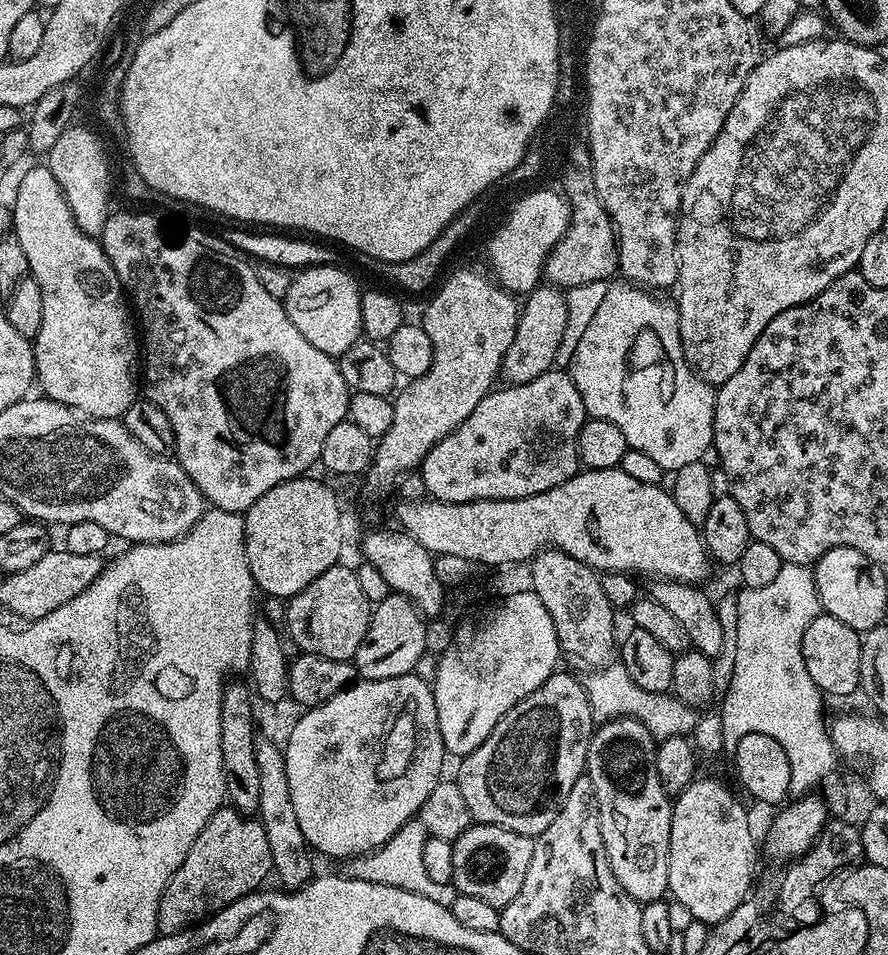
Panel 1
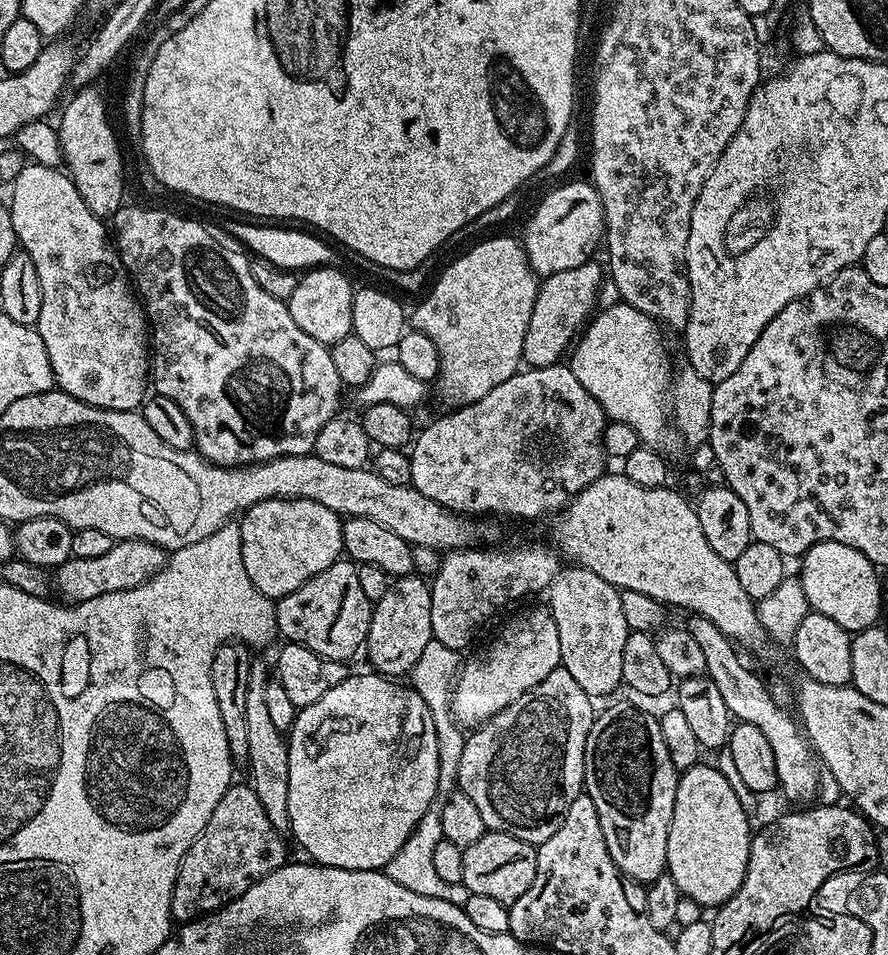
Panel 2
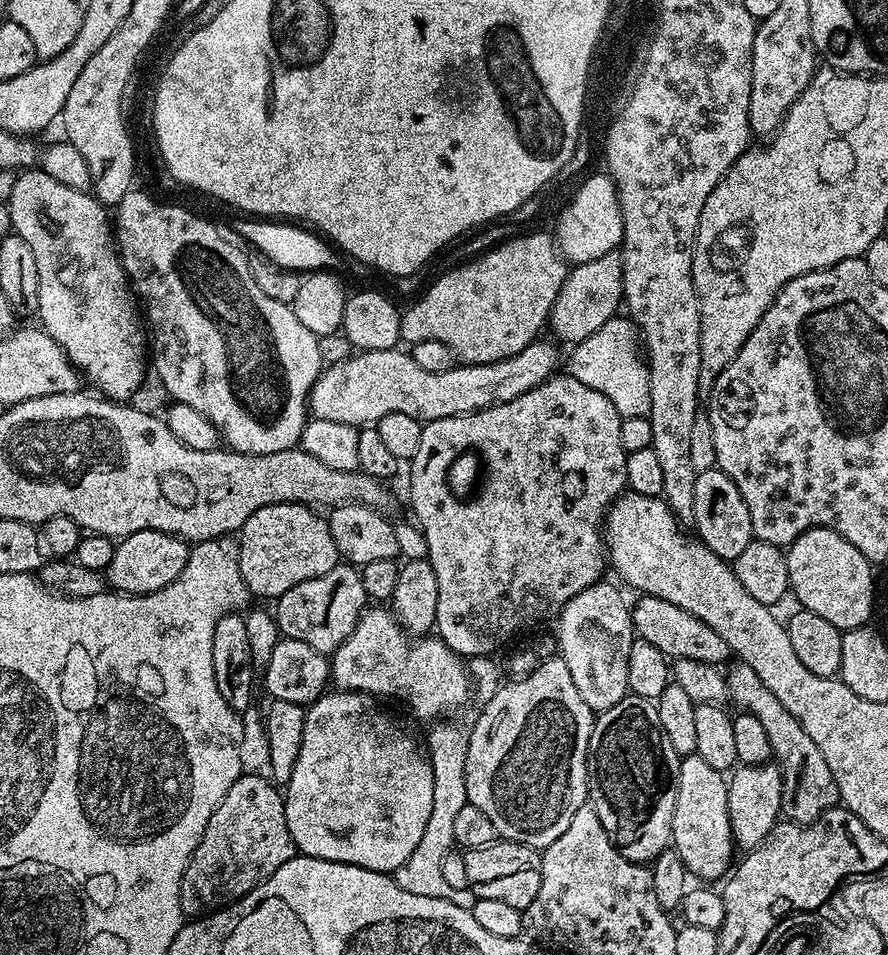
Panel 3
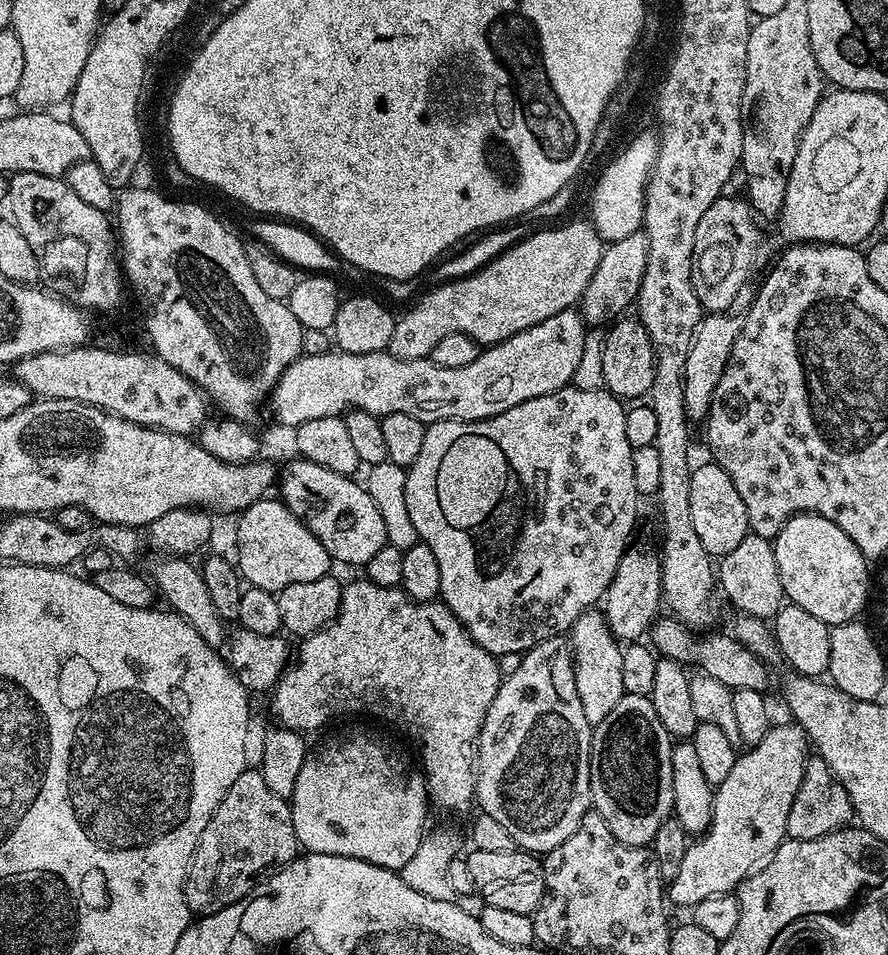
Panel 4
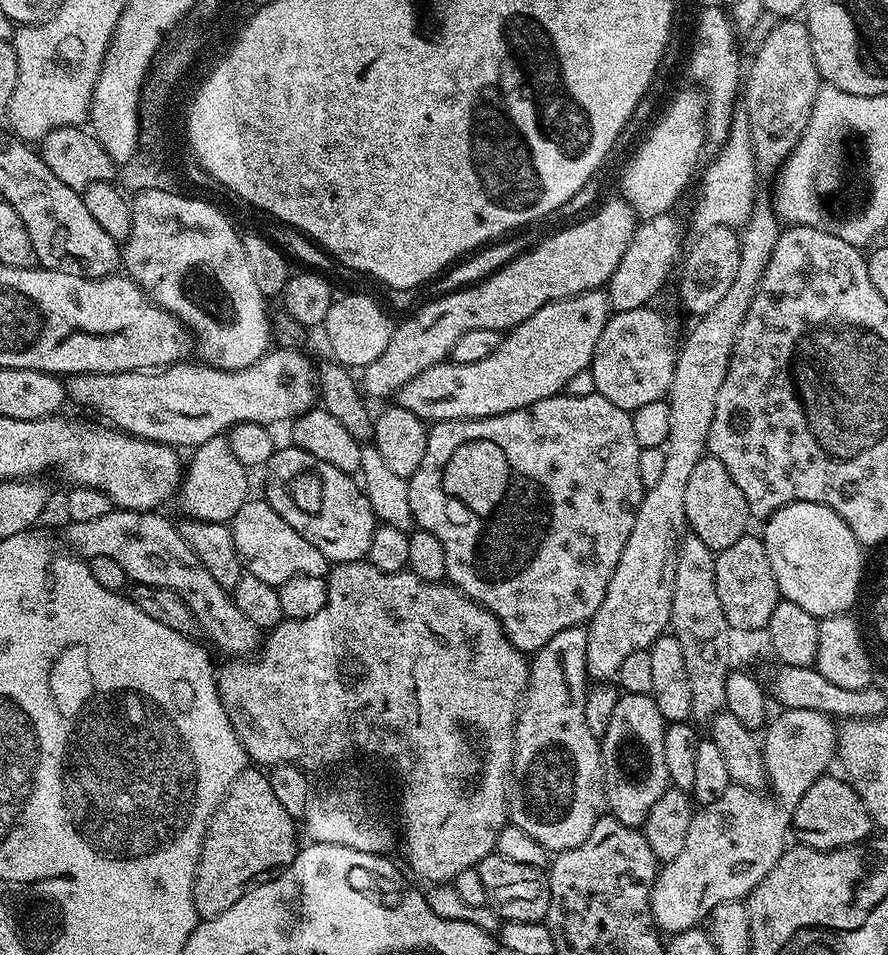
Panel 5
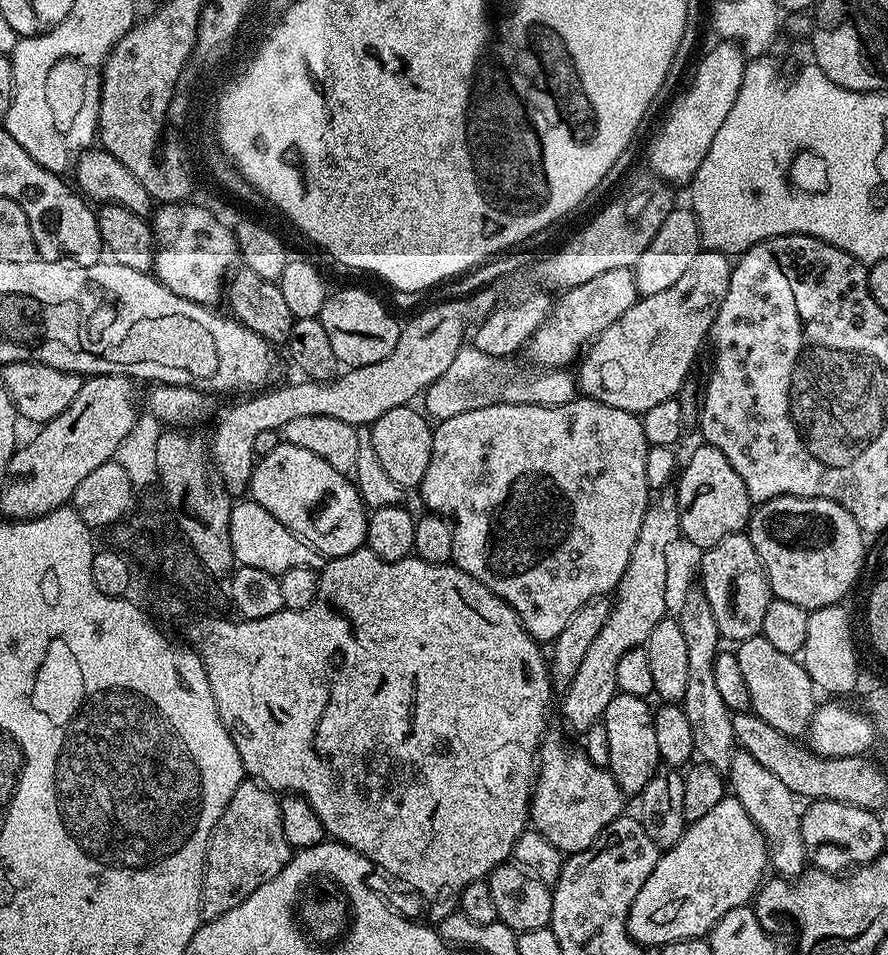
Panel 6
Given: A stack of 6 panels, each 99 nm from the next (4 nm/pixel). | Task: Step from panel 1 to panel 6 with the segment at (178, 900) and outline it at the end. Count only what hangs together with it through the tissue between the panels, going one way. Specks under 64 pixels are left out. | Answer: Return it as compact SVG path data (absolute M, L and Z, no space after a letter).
M248 778L234 790L234 798L226 806L222 818L208 843L208 855L204 858L204 889L200 895L200 907L205 921L216 920L226 910L234 910L258 886L270 882L292 859L294 850L282 834L282 810L277 793L263 784Z

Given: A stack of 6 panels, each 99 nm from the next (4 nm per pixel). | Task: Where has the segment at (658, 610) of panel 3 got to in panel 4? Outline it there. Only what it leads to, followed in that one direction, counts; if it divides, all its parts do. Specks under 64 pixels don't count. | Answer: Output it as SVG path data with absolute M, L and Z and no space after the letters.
M675 618L657 619L650 629L650 644L665 660L676 660L685 666L697 664L699 671L705 676L722 682L733 690L758 690L767 693L769 665L746 647L735 635L723 636L717 630L708 630L697 634L687 624Z

